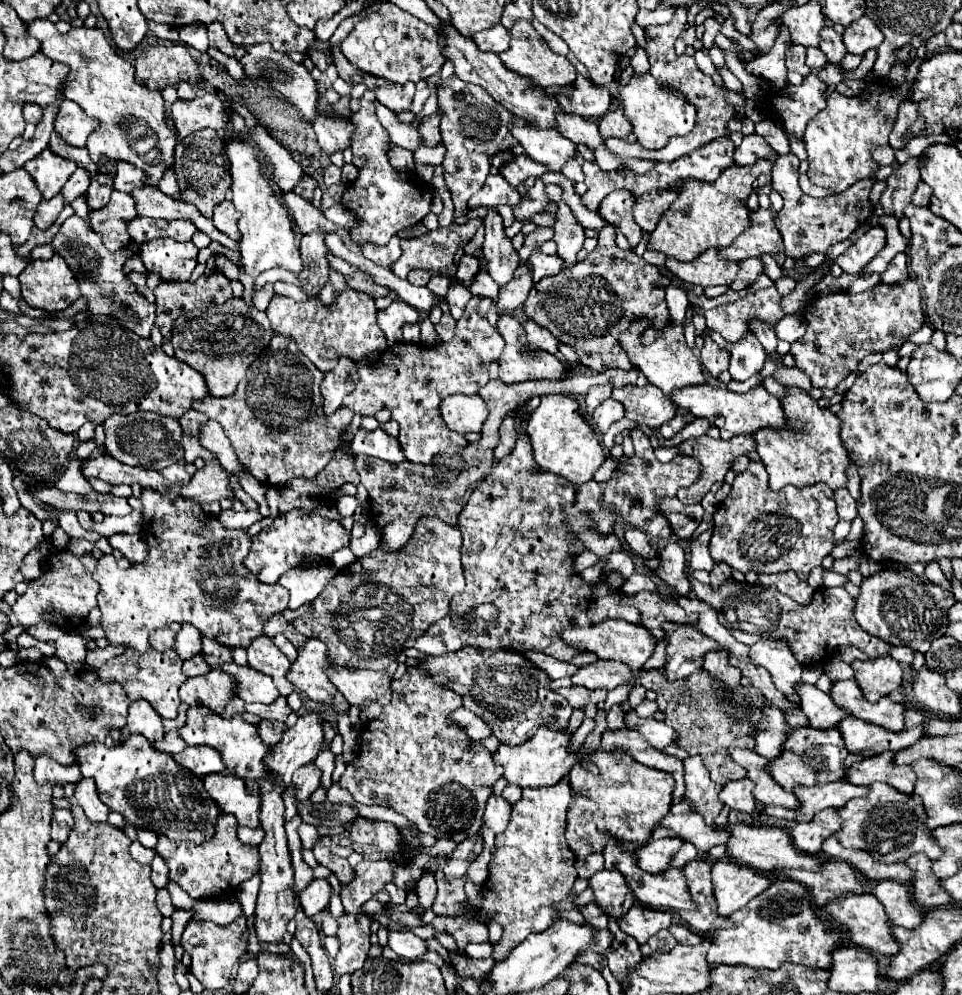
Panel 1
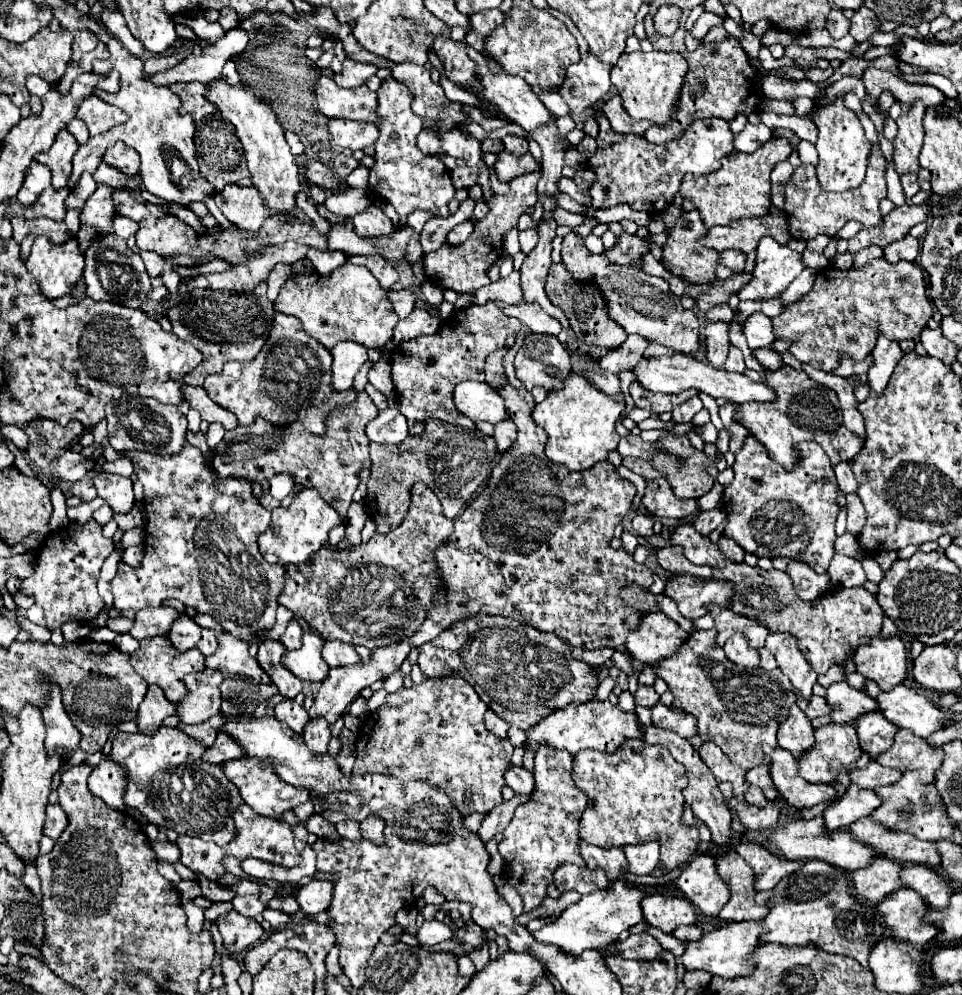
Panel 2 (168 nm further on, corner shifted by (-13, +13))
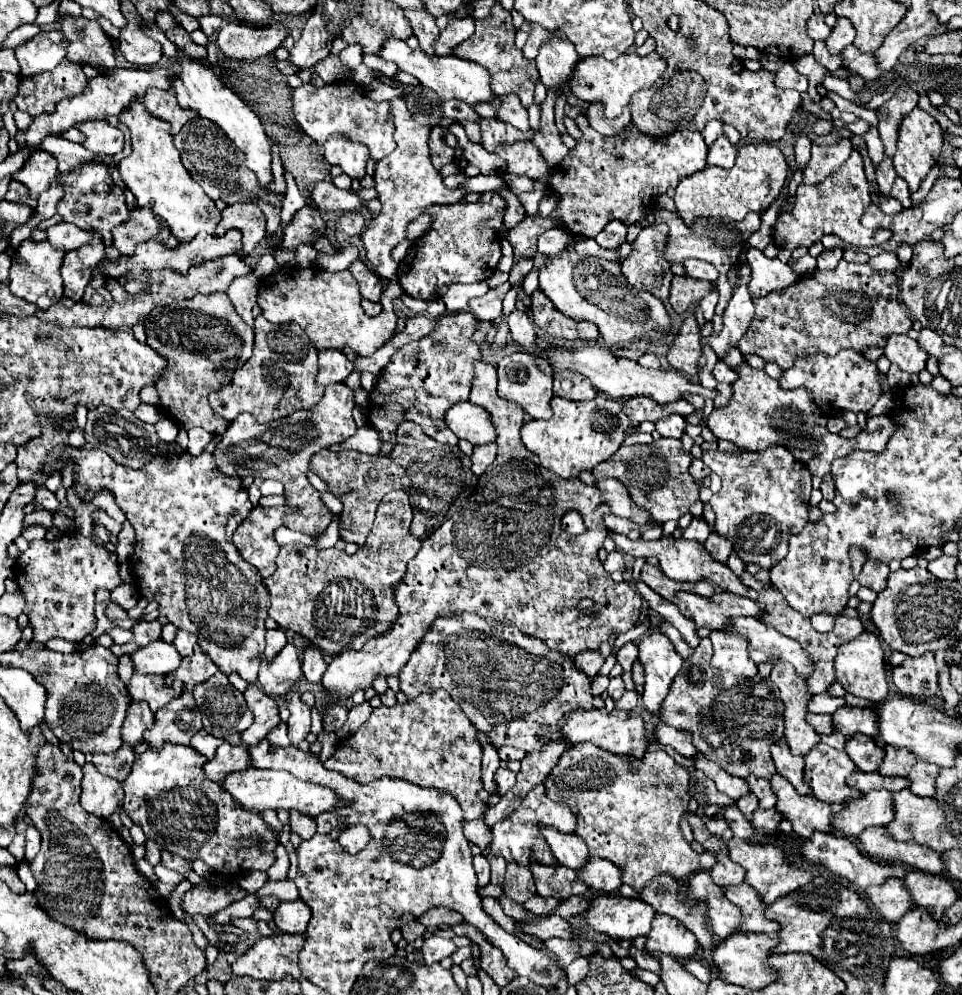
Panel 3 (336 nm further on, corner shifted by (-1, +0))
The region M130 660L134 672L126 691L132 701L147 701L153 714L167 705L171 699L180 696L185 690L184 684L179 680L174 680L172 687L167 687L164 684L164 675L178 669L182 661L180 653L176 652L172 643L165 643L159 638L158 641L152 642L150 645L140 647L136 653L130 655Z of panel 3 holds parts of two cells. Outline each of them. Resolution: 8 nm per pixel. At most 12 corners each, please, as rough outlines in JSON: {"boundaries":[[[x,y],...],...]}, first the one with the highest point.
{"boundaries":[[[159,638],[130,655],[135,673],[164,676],[182,658]],[[133,672],[126,687],[132,701],[147,701],[152,713],[180,696],[184,684]]]}

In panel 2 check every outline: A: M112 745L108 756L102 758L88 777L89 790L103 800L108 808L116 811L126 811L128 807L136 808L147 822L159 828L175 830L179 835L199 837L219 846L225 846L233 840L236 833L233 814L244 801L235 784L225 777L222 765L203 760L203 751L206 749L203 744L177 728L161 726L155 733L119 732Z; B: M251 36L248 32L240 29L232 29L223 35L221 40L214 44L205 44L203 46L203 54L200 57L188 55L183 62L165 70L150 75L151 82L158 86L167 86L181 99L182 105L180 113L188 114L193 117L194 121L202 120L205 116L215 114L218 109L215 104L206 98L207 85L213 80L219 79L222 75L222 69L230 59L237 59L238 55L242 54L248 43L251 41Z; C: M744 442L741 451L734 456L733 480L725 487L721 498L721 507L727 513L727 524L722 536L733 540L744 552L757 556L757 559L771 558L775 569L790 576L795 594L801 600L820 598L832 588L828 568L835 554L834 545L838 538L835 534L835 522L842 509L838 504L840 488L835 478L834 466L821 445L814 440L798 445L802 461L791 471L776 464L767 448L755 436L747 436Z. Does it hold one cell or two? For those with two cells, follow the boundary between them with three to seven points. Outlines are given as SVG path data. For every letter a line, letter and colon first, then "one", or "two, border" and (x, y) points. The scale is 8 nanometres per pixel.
A: two, border (104, 756), (106, 759), (119, 763), (125, 769), (122, 799), (127, 807)
B: two, border (206, 85), (193, 80), (172, 83), (168, 87)
C: two, border (772, 559), (775, 556), (792, 557), (808, 563), (818, 573), (827, 573)

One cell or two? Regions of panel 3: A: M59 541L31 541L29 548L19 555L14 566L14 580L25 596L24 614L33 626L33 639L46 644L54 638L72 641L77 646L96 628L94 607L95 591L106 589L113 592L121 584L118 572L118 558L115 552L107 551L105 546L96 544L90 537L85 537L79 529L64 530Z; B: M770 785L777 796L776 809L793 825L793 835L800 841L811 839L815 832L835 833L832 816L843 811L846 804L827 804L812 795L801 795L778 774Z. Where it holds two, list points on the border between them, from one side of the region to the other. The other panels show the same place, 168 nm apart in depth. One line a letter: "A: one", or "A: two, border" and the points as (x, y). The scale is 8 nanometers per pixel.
A: one
B: one

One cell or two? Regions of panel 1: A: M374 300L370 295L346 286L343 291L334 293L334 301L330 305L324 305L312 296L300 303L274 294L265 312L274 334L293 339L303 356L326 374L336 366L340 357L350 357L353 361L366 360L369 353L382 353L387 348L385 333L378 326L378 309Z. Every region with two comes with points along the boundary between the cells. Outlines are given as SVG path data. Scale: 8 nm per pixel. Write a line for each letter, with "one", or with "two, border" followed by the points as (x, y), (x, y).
A: one

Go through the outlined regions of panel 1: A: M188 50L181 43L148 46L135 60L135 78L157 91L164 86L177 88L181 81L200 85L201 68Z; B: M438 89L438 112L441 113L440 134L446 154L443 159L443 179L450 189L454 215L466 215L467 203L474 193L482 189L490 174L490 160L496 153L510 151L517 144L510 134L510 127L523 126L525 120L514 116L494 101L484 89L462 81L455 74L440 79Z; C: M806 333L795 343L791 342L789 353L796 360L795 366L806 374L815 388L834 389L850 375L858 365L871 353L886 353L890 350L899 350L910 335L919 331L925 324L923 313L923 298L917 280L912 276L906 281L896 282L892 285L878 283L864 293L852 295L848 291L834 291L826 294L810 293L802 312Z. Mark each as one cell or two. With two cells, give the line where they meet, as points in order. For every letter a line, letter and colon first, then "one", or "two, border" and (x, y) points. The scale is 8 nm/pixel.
A: one
B: one
C: one

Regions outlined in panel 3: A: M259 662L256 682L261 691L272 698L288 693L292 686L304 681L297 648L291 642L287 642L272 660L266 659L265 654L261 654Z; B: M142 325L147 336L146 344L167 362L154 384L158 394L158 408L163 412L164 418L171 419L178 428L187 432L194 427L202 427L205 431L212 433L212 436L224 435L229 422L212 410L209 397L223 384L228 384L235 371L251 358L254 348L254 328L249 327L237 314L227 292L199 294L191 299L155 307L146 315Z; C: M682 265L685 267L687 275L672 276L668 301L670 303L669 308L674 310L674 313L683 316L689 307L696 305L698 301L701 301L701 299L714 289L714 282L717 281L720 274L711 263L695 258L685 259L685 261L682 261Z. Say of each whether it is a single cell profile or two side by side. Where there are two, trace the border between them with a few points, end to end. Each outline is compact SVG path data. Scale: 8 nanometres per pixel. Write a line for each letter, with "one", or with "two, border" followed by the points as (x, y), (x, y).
A: one
B: one
C: two, border (686, 275), (696, 279), (707, 280), (713, 284)

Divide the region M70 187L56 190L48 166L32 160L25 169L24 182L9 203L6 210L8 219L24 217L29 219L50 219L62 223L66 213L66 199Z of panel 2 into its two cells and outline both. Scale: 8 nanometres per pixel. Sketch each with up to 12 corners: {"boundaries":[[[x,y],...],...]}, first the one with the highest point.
{"boundaries":[[[33,159],[14,199],[34,206],[52,186],[48,166]],[[49,186],[34,206],[15,199],[6,210],[8,219],[50,219],[62,223],[70,187]]]}

